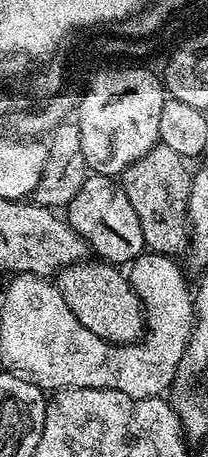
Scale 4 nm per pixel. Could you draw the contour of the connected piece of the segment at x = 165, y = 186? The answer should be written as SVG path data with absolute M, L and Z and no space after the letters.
M155 144L146 154L142 154L142 158L138 158L138 162L134 162L126 171L119 177L118 183L123 188L126 198L130 198L130 206L134 206L134 214L138 214L138 223L142 226L142 238L144 239L144 246L147 251L160 252L164 256L173 258L179 257L179 252L183 253L190 244L190 221L188 218L188 199L190 198L190 186L192 185L192 172L188 168L189 161L185 157L174 154L174 150L170 150L170 146L165 144Z

